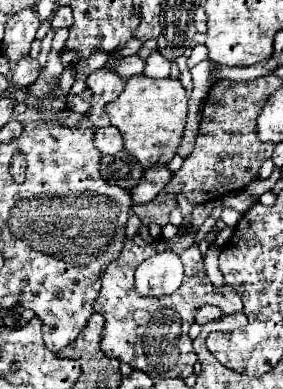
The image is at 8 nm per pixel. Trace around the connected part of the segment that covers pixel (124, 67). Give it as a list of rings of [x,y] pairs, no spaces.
[[[139,55],[125,57],[125,61],[121,61],[121,63],[115,65],[115,71],[117,71],[121,77],[139,75],[139,73],[143,73],[143,69],[145,69],[145,59],[141,59]]]

